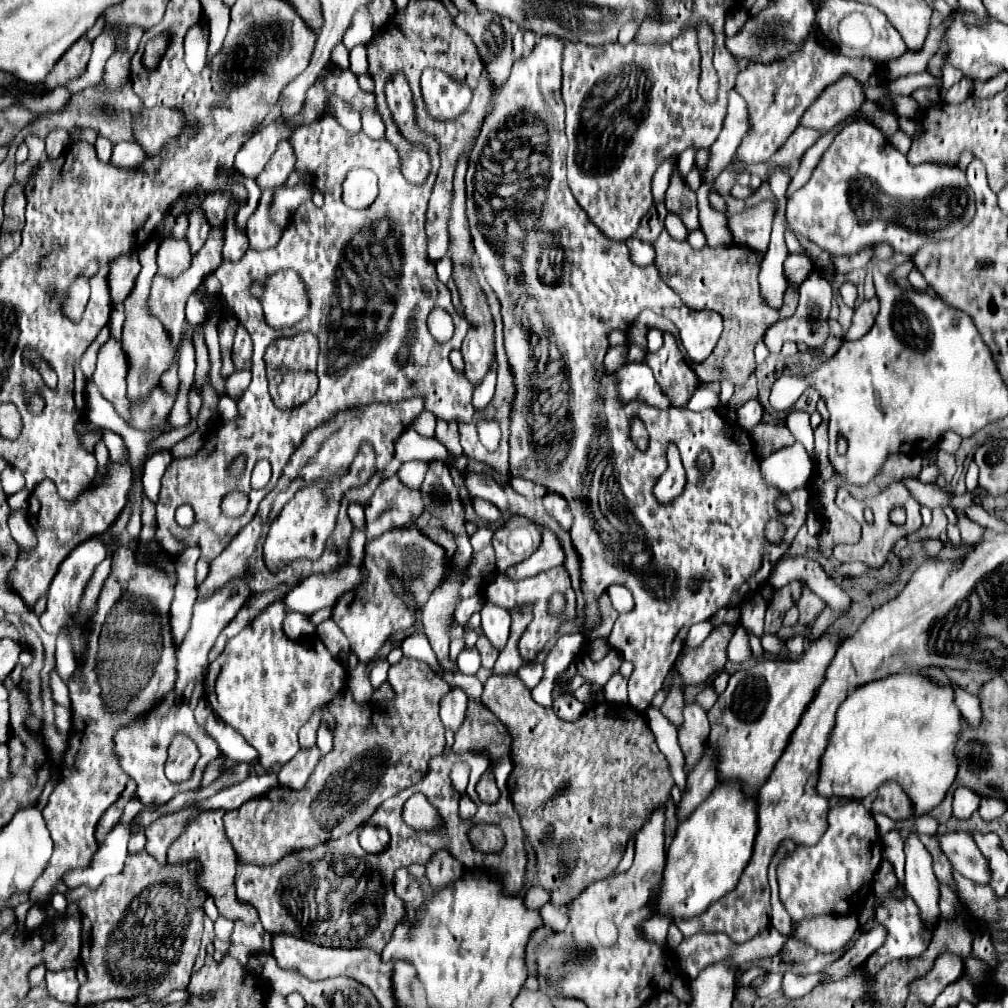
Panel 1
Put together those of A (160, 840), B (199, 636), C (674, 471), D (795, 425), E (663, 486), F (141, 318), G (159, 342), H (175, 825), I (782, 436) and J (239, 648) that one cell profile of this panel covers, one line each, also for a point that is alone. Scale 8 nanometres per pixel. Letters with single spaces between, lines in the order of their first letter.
A H
B
C E
D
F G
I
J

